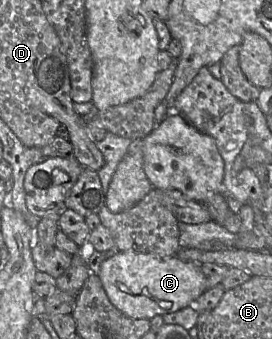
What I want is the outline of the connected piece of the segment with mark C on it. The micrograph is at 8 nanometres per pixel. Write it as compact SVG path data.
M118 252L104 261L99 275L110 302L125 316L148 319L193 307L208 289L201 265L176 256Z

